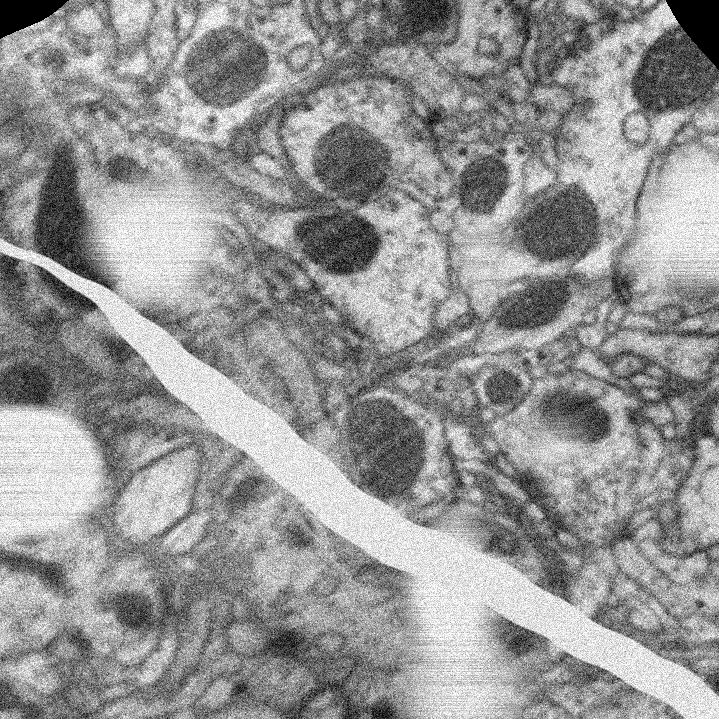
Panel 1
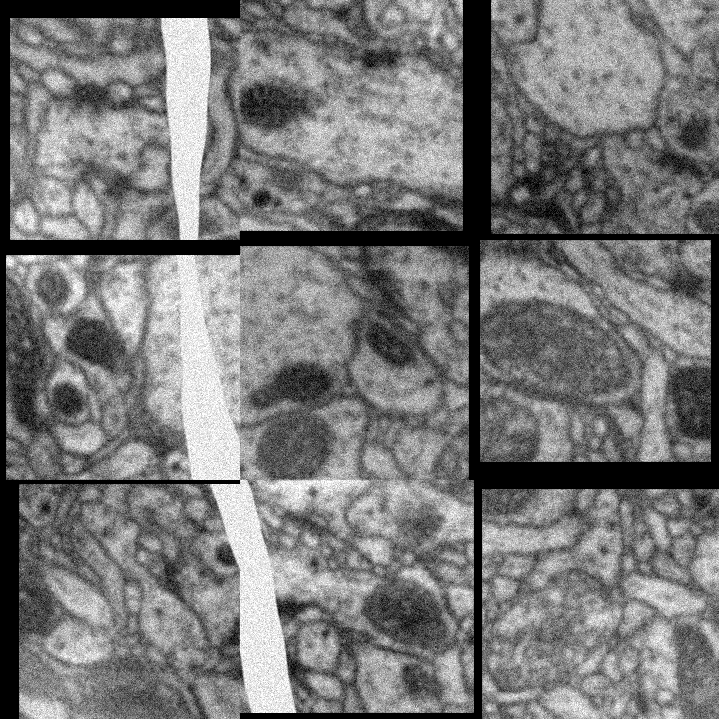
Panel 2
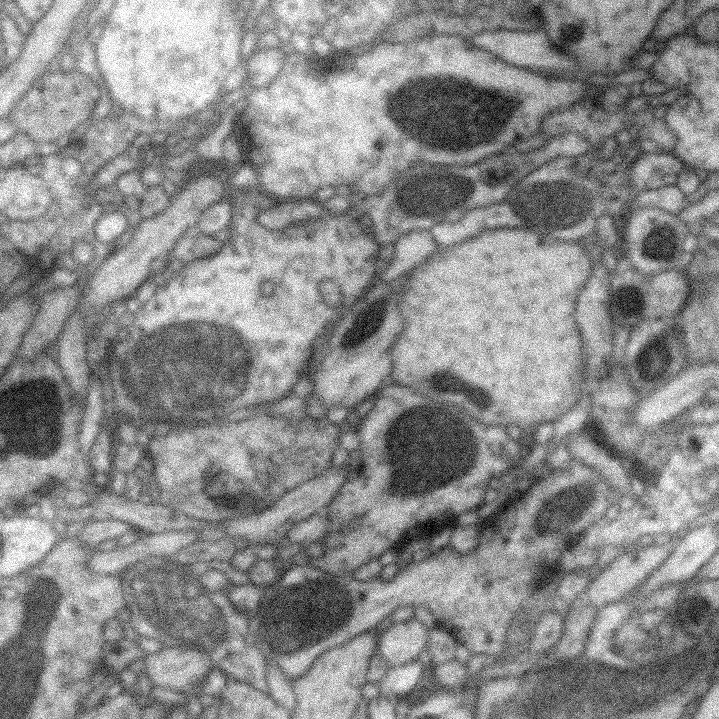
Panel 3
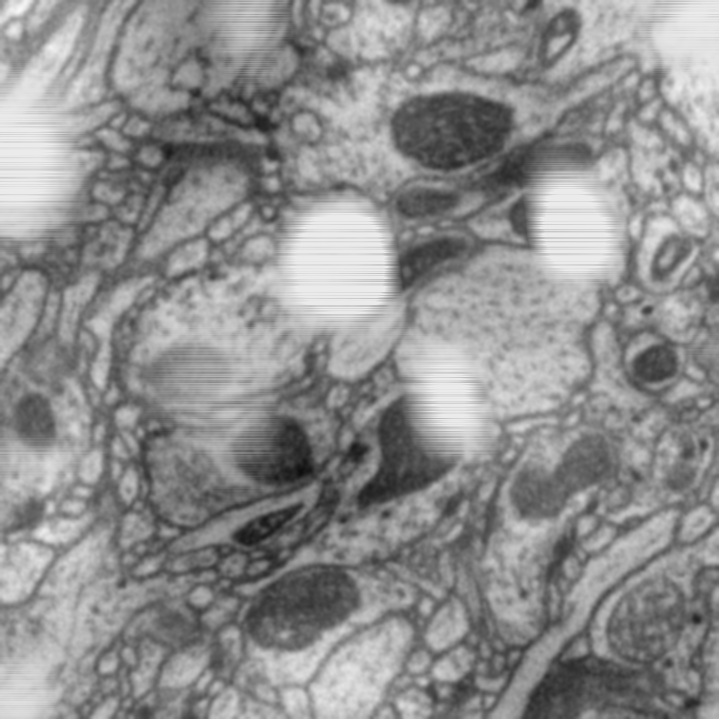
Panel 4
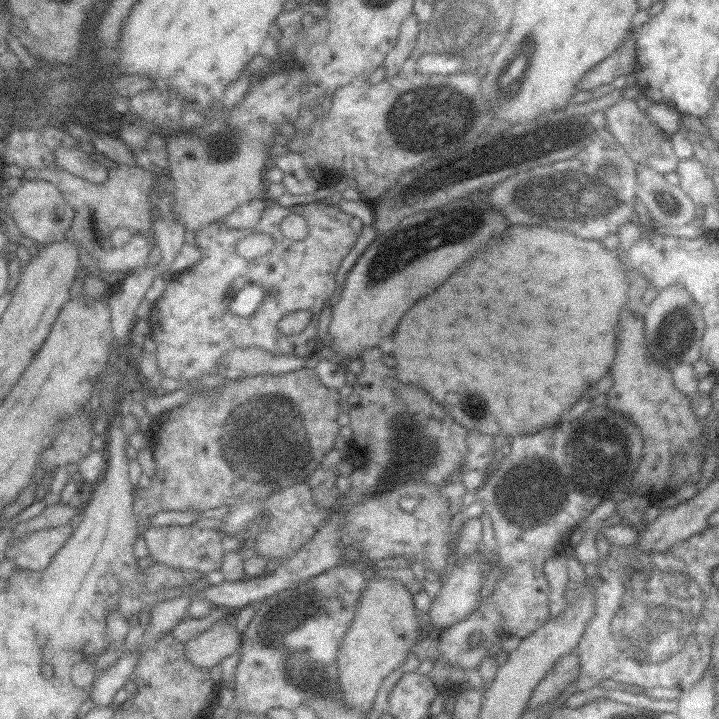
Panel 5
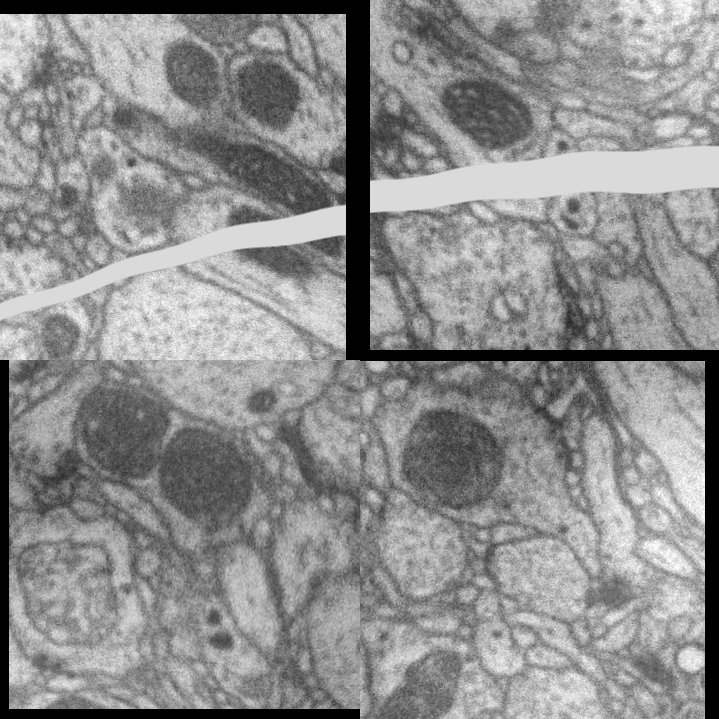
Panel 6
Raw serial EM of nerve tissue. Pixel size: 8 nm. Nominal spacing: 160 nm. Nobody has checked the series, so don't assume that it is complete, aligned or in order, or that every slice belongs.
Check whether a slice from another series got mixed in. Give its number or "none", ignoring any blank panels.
1

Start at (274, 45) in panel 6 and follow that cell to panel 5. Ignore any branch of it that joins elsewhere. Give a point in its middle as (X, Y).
(428, 64)

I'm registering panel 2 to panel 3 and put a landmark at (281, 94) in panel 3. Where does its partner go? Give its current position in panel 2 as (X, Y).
(431, 87)

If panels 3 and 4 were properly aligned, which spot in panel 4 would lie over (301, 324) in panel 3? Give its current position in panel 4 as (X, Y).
(302, 331)

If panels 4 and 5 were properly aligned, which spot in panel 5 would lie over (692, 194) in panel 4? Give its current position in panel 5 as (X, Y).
(690, 170)

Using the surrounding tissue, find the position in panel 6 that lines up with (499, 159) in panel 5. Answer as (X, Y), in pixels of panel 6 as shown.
(199, 151)

